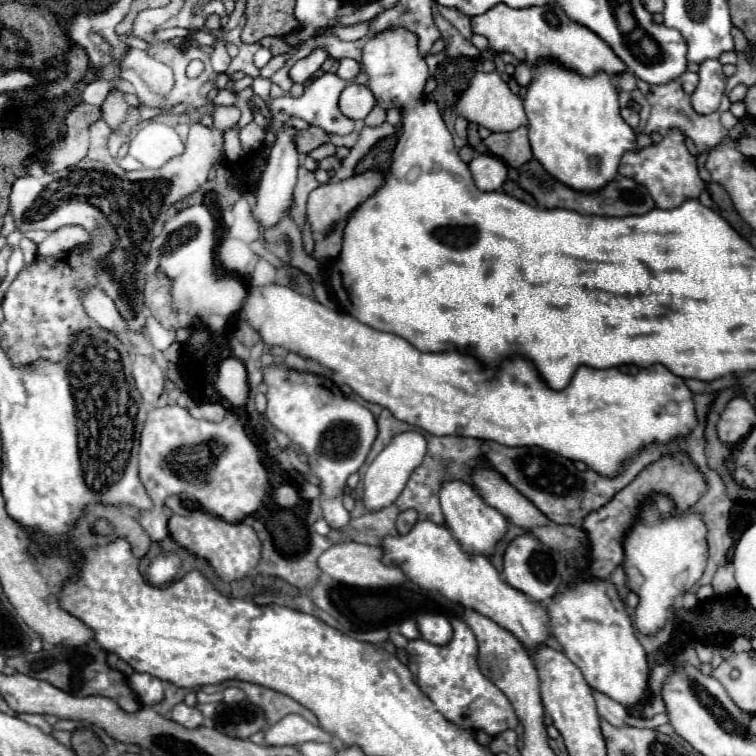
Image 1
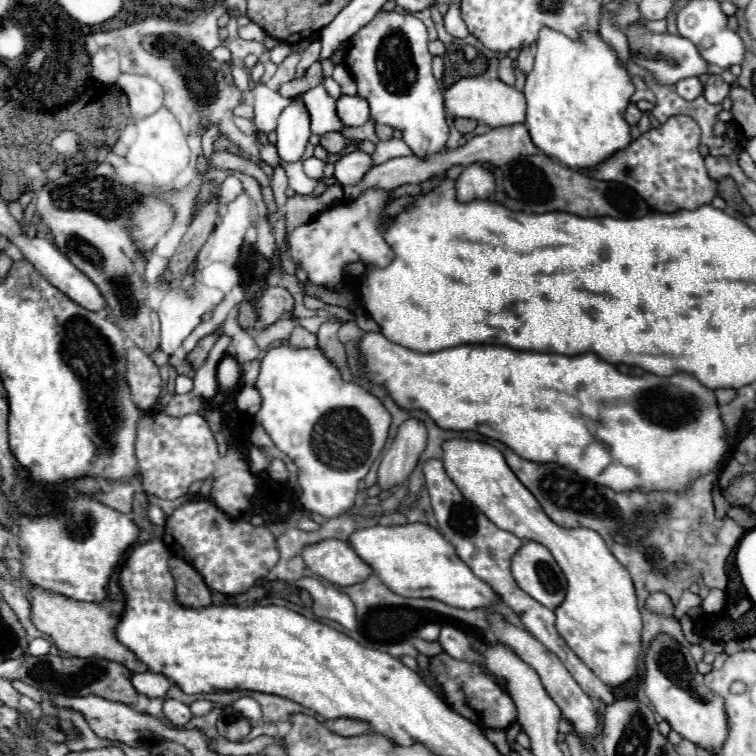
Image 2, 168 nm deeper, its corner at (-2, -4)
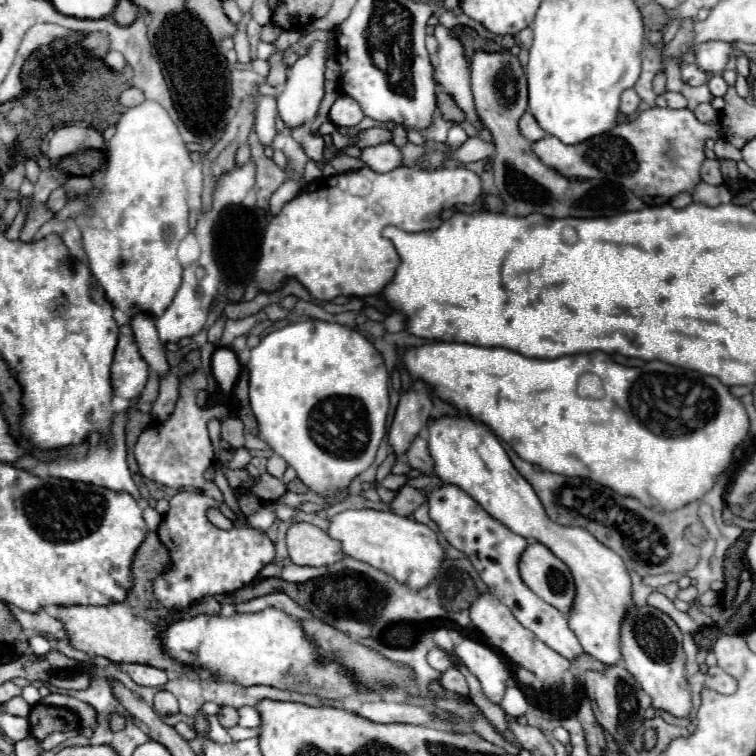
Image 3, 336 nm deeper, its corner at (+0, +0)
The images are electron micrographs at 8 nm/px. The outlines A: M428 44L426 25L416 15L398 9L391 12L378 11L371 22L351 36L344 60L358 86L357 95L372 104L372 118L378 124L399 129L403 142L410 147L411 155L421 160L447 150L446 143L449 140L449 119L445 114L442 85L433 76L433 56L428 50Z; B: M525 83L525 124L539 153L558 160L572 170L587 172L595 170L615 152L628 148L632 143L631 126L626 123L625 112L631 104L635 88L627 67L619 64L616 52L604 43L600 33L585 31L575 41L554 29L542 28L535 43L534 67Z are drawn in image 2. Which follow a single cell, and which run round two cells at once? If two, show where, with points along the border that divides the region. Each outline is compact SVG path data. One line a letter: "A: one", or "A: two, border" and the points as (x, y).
A: one
B: one

